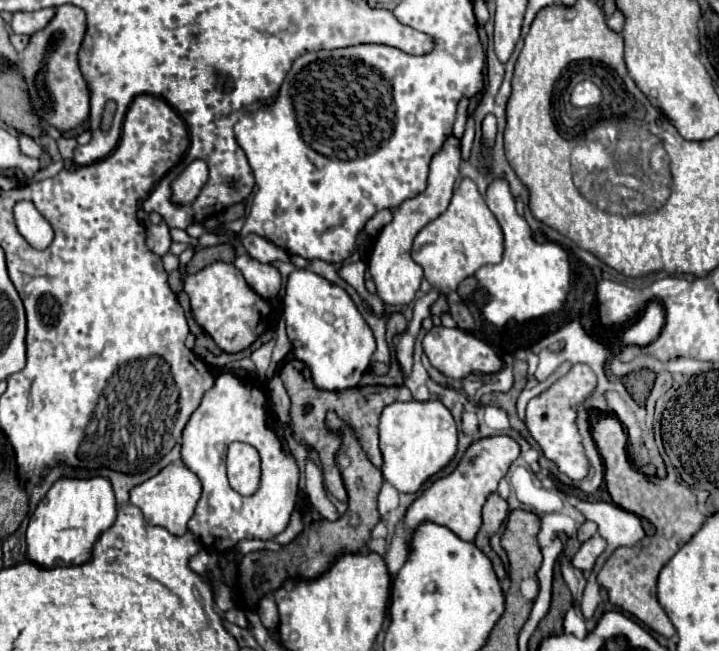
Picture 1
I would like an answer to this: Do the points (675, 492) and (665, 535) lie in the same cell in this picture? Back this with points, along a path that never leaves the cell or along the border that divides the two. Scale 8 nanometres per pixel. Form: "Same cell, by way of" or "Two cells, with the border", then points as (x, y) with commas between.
Same cell, by way of (675, 514)

